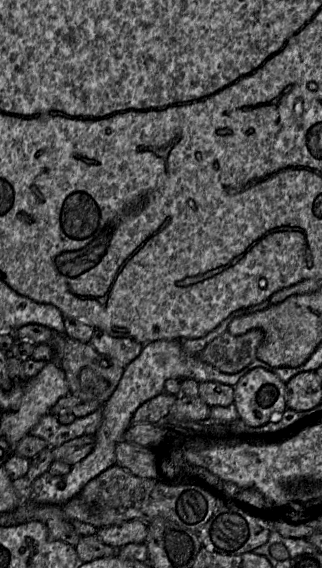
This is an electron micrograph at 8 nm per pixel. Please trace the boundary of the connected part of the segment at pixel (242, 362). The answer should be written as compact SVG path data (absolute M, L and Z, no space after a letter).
M252 329L239 336L226 331L196 356L223 373L235 374L257 359L256 352L263 339L264 333L260 329Z

